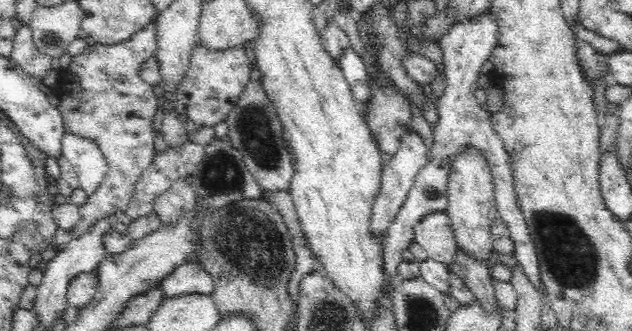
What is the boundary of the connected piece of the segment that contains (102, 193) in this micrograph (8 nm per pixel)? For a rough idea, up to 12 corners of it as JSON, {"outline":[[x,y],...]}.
{"outline":[[157,24],[87,45],[61,72],[65,132],[93,139],[108,172],[57,227],[57,252],[125,212],[154,160],[157,99],[140,77]]}

